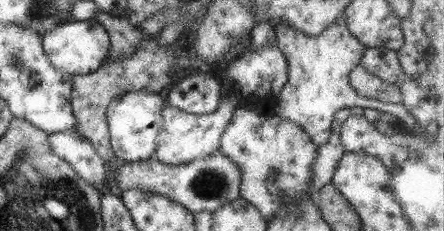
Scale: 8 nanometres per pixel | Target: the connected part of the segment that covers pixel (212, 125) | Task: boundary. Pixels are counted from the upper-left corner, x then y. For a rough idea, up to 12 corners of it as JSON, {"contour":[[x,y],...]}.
{"contour":[[237,108],[162,110],[155,159],[180,166],[216,154]]}

